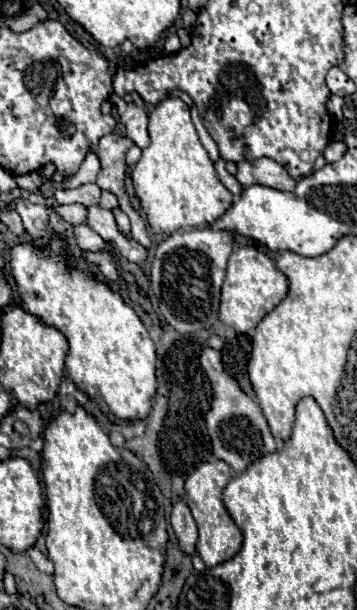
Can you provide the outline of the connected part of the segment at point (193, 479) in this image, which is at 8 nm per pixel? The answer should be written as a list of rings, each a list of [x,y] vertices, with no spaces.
[[[217,460],[217,462],[201,464],[185,482],[187,502],[189,502],[189,508],[191,508],[191,514],[197,522],[197,528],[199,528],[197,552],[209,568],[233,558],[239,552],[241,542],[243,542],[241,530],[231,520],[231,516],[227,514],[227,510],[223,506],[223,500],[221,500],[221,492],[229,484],[229,480],[231,480],[231,468],[225,462]]]

